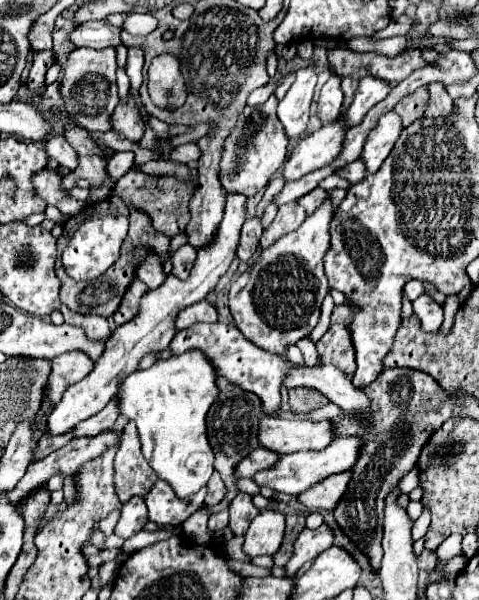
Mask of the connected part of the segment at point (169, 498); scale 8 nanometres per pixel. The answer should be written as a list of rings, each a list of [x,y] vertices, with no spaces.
[[[155,481],[151,491],[143,497],[149,509],[149,521],[153,521],[159,527],[181,525],[189,515],[193,515],[203,505],[205,493],[207,489],[203,487],[199,493],[187,499],[179,499],[175,497],[173,489],[165,485],[165,481]]]

